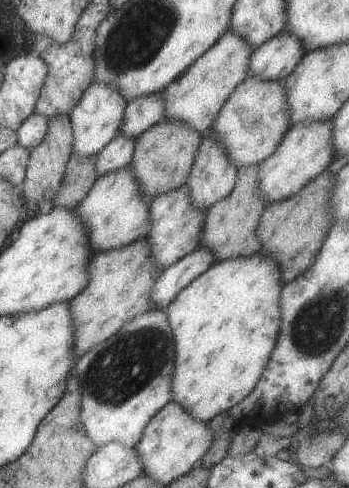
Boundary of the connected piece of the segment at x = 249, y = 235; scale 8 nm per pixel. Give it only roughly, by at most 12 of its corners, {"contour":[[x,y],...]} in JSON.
{"contour":[[260,165],[240,167],[233,191],[205,211],[201,246],[216,261],[262,250],[268,203]]}

